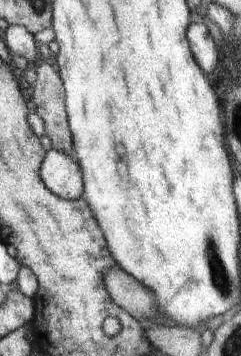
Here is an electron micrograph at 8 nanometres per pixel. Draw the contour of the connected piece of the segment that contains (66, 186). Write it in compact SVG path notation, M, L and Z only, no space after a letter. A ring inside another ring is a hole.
M48 150L43 161L43 182L60 199L75 200L83 197L83 170L79 162L67 152Z

